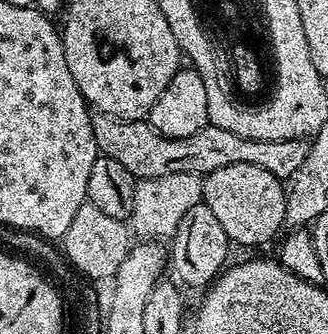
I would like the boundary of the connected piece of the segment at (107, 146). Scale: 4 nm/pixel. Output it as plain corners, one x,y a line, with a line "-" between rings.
99,112
92,114
92,131
97,151
105,158
118,160
118,164
122,164
122,168
126,168
126,172
130,172
137,180
169,176
170,173
207,176
210,172
218,172
218,168
226,168
226,164
258,164
258,168
266,168
266,172
272,172
276,178
291,180
308,152
303,138
281,142
250,140
211,124
198,128
194,136
167,138
147,121
124,122
120,118

